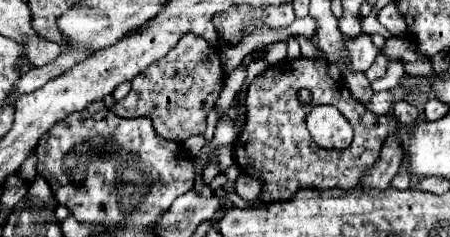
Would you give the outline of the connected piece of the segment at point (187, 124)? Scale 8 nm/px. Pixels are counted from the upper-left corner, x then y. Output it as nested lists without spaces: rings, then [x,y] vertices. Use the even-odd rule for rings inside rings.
[[[185,35],[175,49],[167,53],[167,57],[155,61],[145,71],[141,71],[131,81],[131,91],[119,103],[113,103],[111,113],[121,117],[139,117],[145,115],[153,121],[155,133],[183,143],[191,135],[199,135],[205,131],[205,119],[213,109],[219,91],[223,89],[223,69],[219,61],[219,53],[209,53],[207,41],[195,35]]]

